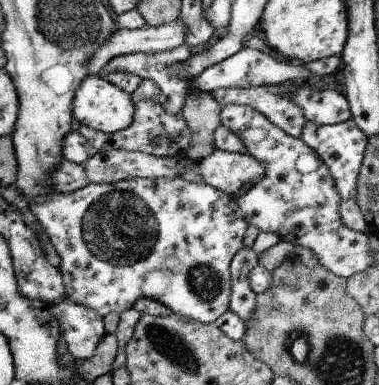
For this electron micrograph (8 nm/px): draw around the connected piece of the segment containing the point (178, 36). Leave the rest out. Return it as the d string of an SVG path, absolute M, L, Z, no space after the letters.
M179 19L172 24L148 26L136 30L118 27L117 31L109 36L92 56L89 56L89 73L91 76L97 75L106 63L123 54L171 51L185 42L185 34L184 23Z

